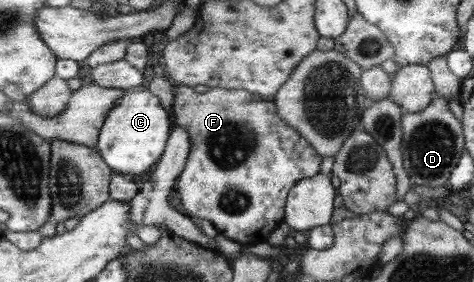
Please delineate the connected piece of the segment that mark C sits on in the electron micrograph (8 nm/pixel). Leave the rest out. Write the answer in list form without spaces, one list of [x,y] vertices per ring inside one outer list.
[[[143,87],[126,90],[104,119],[96,149],[113,172],[127,176],[142,174],[160,160],[173,127],[172,113],[162,107],[158,95]]]

